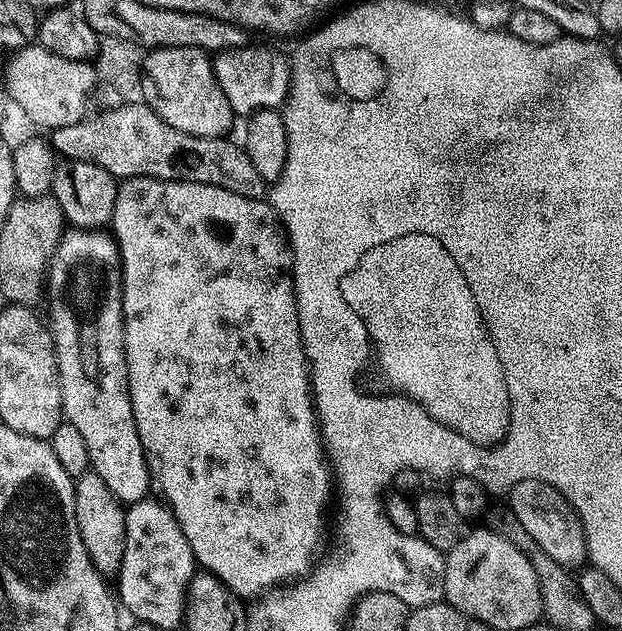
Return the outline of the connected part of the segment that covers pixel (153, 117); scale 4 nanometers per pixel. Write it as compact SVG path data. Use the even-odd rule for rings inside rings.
M146 102L127 103L112 111L103 111L96 119L86 117L80 123L52 130L49 142L56 156L96 163L116 180L176 179L178 183L217 185L241 197L263 199L269 184L257 173L249 153L242 146L230 143L227 137L197 137L173 129Z

